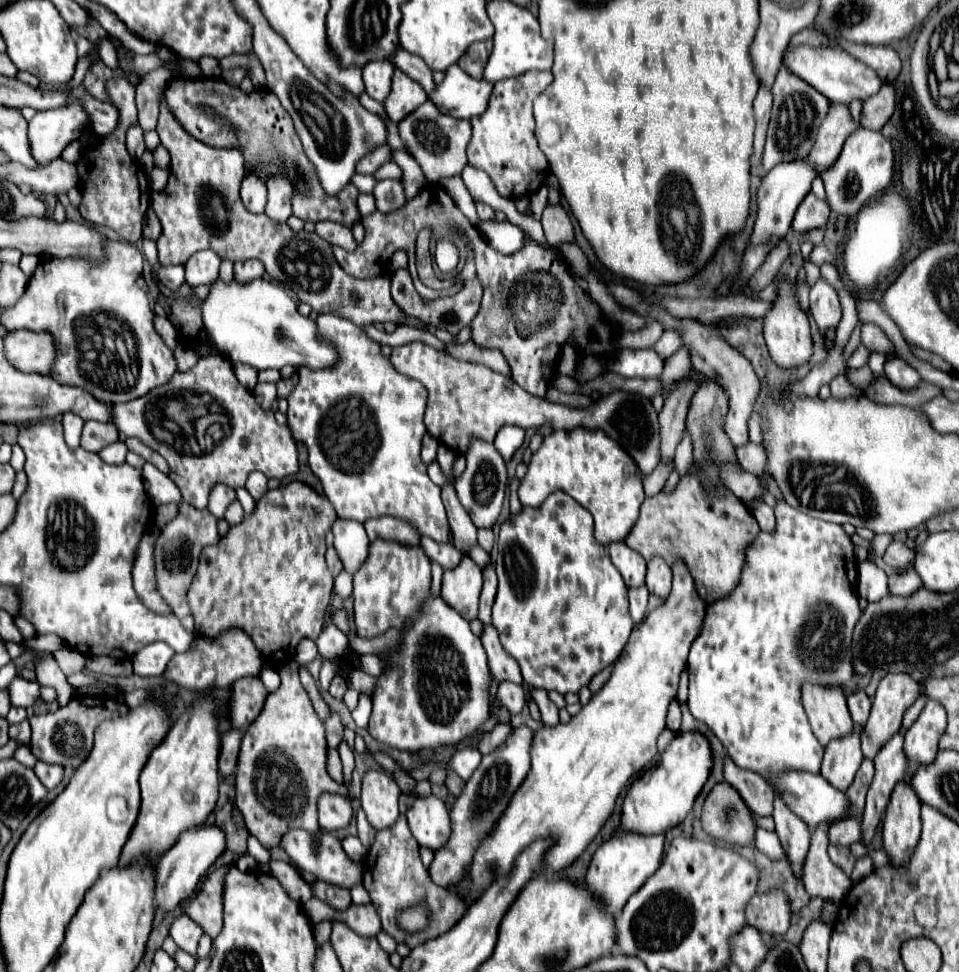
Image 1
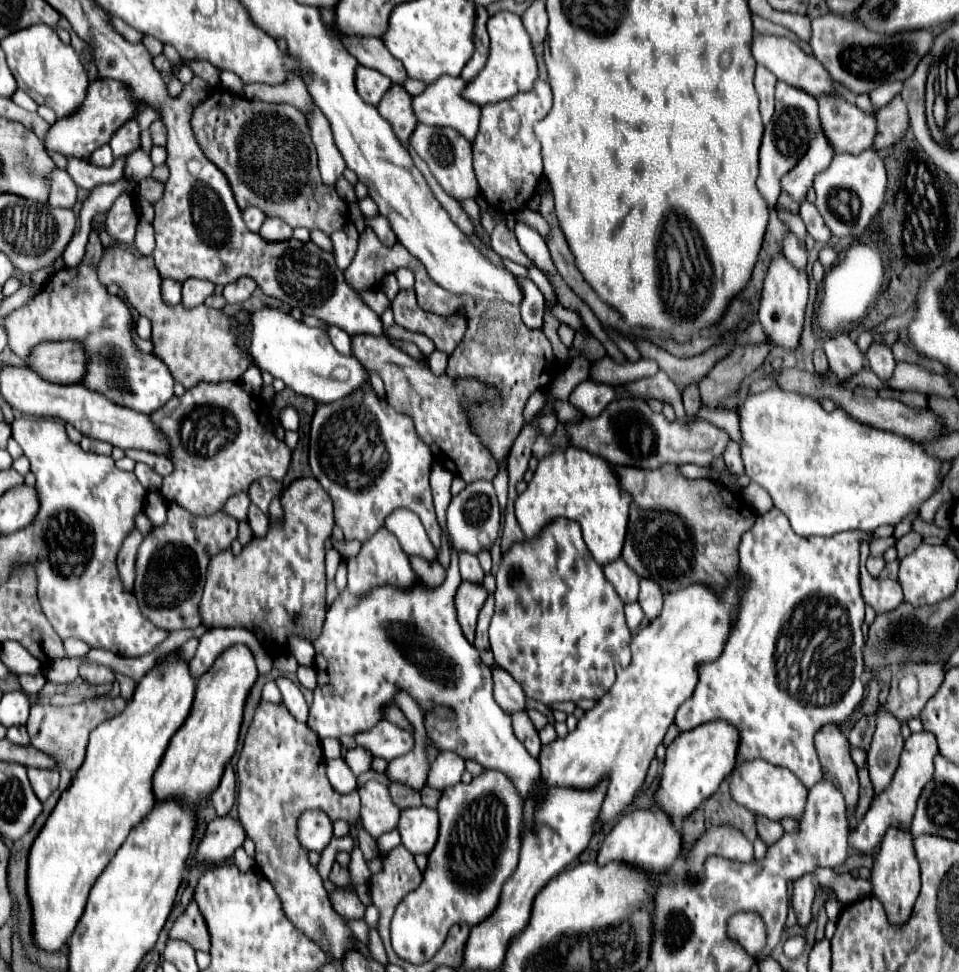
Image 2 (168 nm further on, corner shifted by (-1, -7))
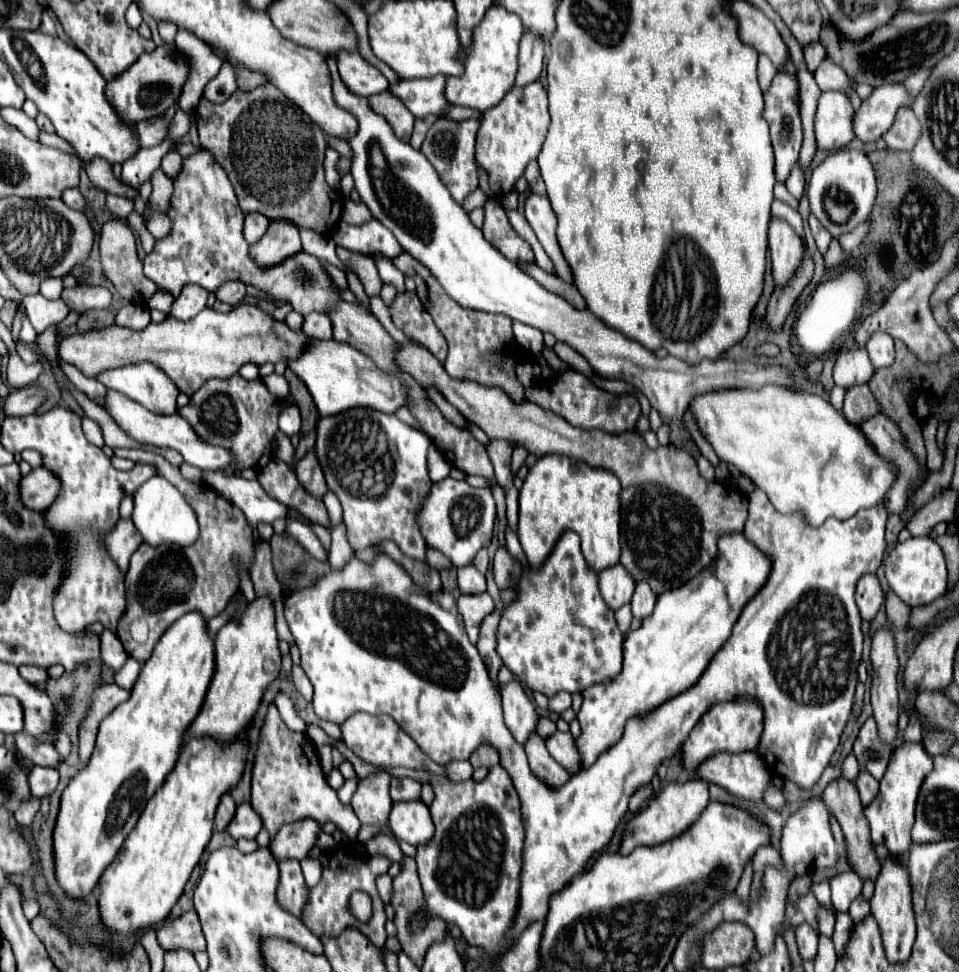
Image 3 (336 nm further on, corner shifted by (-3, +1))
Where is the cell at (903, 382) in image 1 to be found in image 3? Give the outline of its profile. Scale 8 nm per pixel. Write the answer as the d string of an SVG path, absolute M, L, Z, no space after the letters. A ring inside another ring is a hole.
M874 332L870 336L870 340L866 342L866 352L870 354L872 366L878 368L886 368L894 362L894 340L892 336L884 334L884 332Z

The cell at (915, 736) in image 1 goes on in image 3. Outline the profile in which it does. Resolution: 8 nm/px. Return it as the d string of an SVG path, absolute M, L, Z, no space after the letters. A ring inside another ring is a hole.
M904 744L898 748L888 764L888 770L880 782L880 792L876 794L876 800L872 800L864 808L864 816L870 822L872 830L872 840L874 844L884 844L892 854L902 856L910 850L910 830L914 824L914 806L916 806L916 796L920 790L920 784L924 776L932 770L932 758L924 752L924 746L918 744Z

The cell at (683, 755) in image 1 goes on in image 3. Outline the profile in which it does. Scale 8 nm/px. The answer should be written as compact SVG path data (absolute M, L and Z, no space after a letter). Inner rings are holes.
M736 698L736 702L722 702L712 706L712 710L708 710L704 718L700 718L700 722L694 726L692 734L684 742L684 754L682 754L684 766L690 772L694 772L704 758L720 751L756 752L756 742L760 742L760 730L764 728L762 722L764 722L764 712L760 710L760 706L756 706L756 702L748 702L748 698Z

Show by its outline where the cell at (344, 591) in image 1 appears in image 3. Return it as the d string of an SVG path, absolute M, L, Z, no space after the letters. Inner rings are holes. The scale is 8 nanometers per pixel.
M340 522L338 526L332 528L332 546L330 546L330 556L328 556L330 566L332 568L344 566L350 558L354 558L352 552L354 550L348 546L348 540L346 540L346 534L344 534L344 524Z

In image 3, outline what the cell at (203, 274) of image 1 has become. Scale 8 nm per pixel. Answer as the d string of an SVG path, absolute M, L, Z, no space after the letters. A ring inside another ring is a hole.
M188 284L184 286L182 294L174 300L170 316L176 320L190 320L194 318L200 310L206 308L206 300L208 300L208 292L196 284Z

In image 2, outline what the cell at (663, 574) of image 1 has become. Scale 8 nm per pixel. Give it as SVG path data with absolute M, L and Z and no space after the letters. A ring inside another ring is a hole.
M640 578L640 596L638 596L638 602L640 602L644 614L650 620L654 620L660 614L662 602L664 602L664 592L658 586L658 582L654 582L650 578Z

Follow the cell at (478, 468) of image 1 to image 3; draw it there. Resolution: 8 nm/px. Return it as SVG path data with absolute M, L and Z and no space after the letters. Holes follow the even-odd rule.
M454 478L434 482L428 498L424 498L424 504L420 504L416 512L416 522L420 522L420 534L426 546L440 550L456 568L468 566L478 550L490 546L494 520L496 506L490 488L472 488L466 480Z

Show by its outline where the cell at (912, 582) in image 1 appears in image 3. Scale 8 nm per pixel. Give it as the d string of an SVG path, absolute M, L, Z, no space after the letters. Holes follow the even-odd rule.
M866 574L856 584L856 606L862 620L872 620L884 602L884 592L876 574Z

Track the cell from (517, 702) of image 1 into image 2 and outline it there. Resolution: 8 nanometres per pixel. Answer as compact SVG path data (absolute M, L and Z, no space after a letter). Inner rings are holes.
M526 712L514 714L514 718L512 718L512 728L514 728L516 738L518 738L518 740L526 746L526 750L536 758L538 752L540 752L542 742L540 742L540 738L538 738L538 732L536 732L536 728L532 726L528 714L526 714Z

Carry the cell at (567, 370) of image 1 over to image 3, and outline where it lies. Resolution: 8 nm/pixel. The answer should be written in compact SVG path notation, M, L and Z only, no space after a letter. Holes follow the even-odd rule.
M568 370L568 374L562 374L554 380L552 388L536 386L536 390L524 392L526 402L534 402L542 408L548 408L550 412L562 416L572 426L586 428L586 430L604 430L608 434L622 434L636 428L636 418L640 418L640 404L636 396L622 394L620 398L614 394L608 394L600 388L596 388L584 374L576 370Z

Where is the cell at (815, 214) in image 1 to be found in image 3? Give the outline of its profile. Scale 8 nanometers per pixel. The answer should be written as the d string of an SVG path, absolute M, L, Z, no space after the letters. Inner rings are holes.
M810 214L810 230L812 230L812 236L814 236L814 240L816 240L816 246L818 246L820 254L824 256L826 250L828 250L828 246L830 246L830 242L832 242L832 236L830 236L828 230L818 222L818 218L816 218L814 214Z

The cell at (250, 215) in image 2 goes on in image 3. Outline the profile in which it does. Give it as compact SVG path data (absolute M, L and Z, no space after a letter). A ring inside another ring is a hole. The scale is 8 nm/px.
M260 212L246 214L246 218L244 218L244 238L246 238L246 242L256 244L264 236L264 232L268 230L268 224L270 224L270 220L264 218Z

